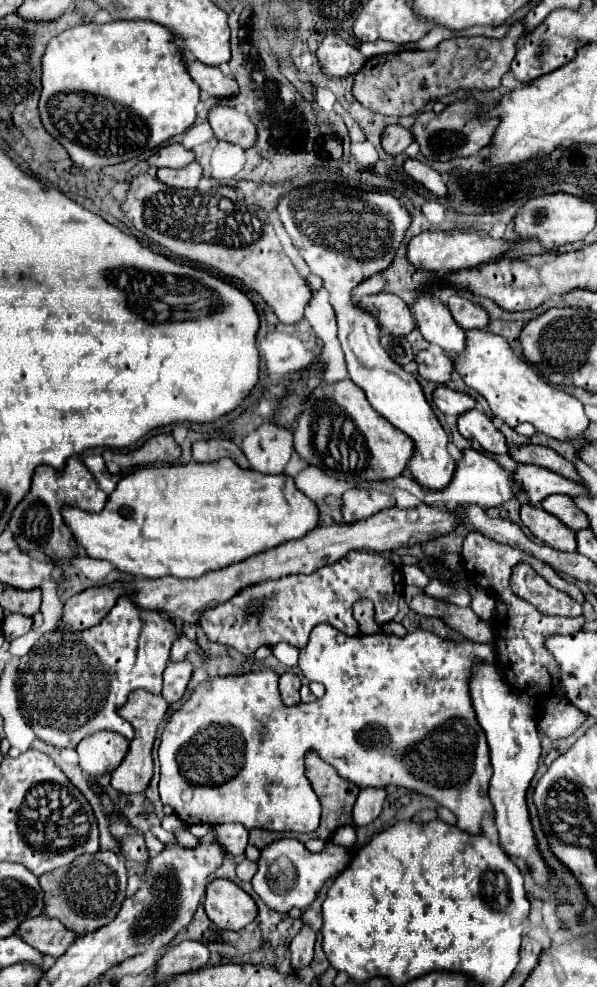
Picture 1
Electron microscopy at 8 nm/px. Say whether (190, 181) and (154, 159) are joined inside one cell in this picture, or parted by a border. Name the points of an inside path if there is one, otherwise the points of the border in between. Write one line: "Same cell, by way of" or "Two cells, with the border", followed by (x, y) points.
Two cells, with the border (158, 169), (184, 168), (185, 166), (188, 166), (189, 164), (192, 164), (195, 161)

